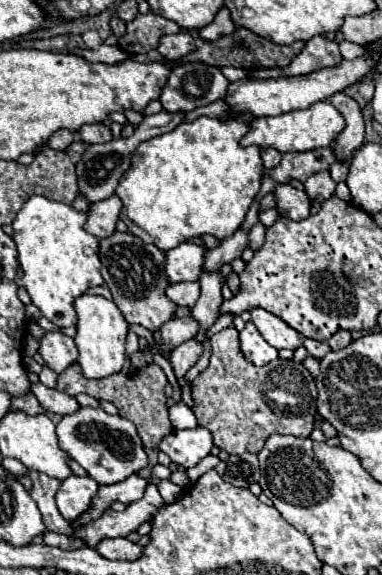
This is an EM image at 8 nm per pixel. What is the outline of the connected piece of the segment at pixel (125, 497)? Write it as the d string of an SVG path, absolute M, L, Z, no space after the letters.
M132 474L124 482L110 484L110 486L100 486L92 504L90 504L90 508L82 516L72 520L72 528L78 530L78 528L82 528L82 524L88 524L90 520L96 520L98 516L102 516L102 512L106 512L110 508L112 502L130 504L134 500L140 500L142 492L146 490L146 484L148 484L146 478L142 478L138 474Z

